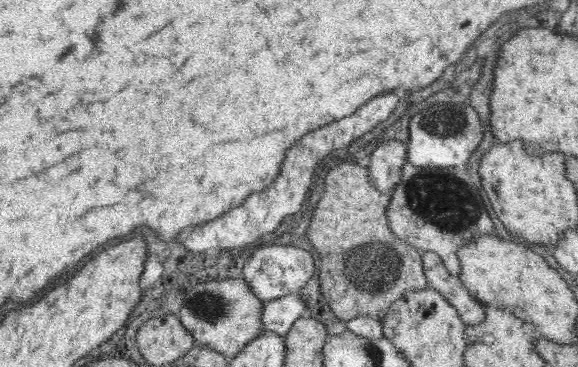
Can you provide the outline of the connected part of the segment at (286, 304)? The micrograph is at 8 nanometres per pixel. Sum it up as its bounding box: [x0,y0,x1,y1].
[262,292,307,336]

